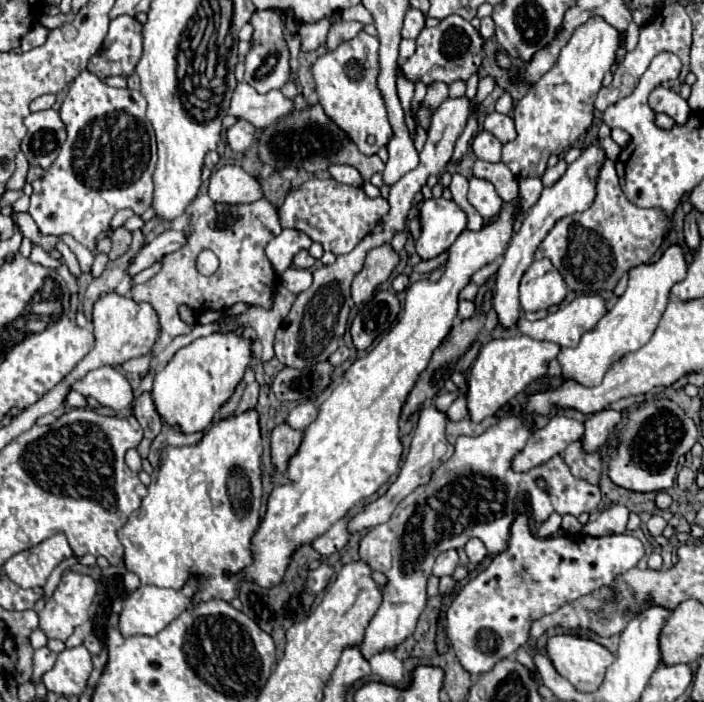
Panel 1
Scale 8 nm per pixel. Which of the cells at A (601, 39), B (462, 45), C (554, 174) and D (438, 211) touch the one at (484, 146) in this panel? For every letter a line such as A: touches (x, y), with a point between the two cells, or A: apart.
A: touches (501, 152)
B: apart
C: apart
D: apart

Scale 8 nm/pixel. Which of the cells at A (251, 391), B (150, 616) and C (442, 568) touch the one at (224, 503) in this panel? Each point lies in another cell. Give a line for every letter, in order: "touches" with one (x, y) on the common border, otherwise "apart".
A: touches (244, 411)
B: touches (176, 589)
C: apart

